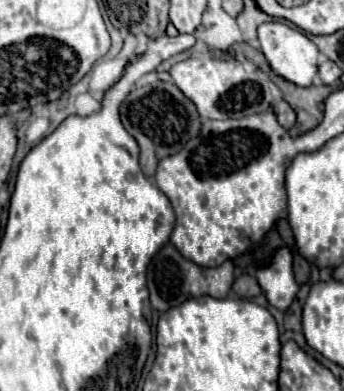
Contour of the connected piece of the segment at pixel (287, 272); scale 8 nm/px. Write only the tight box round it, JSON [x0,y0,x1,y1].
[257,249,297,309]

